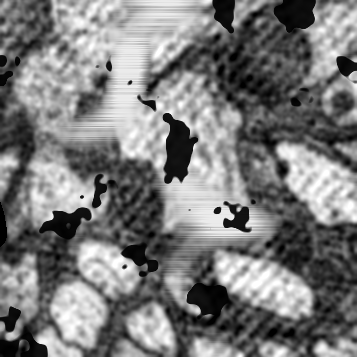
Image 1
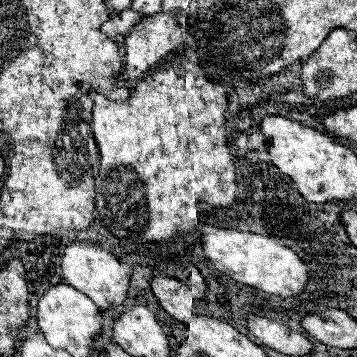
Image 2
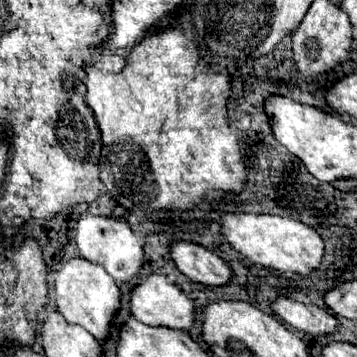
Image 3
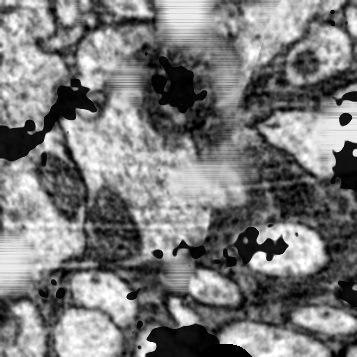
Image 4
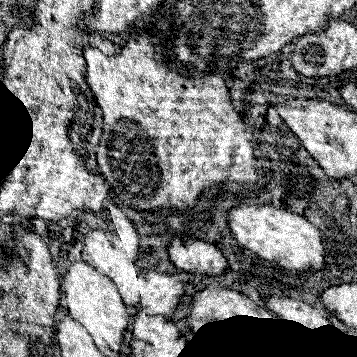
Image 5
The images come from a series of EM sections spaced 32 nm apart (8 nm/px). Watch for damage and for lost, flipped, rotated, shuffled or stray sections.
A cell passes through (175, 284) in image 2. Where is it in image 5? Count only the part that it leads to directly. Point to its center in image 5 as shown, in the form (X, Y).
(196, 256)

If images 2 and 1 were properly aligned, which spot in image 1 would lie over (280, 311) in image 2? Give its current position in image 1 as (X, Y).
(293, 338)

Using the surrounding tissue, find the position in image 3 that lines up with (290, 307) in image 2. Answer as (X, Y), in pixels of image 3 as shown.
(307, 282)

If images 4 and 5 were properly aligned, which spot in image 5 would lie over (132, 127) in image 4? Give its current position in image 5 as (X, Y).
(149, 65)

